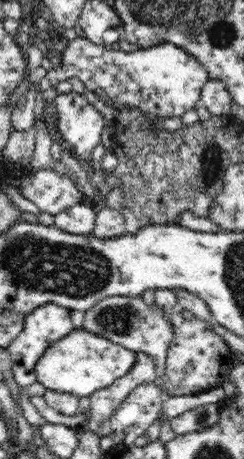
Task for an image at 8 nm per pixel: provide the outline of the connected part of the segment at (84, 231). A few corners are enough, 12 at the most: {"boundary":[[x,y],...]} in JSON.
{"boundary":[[86,202],[54,215],[65,233],[92,235],[96,209]]}

